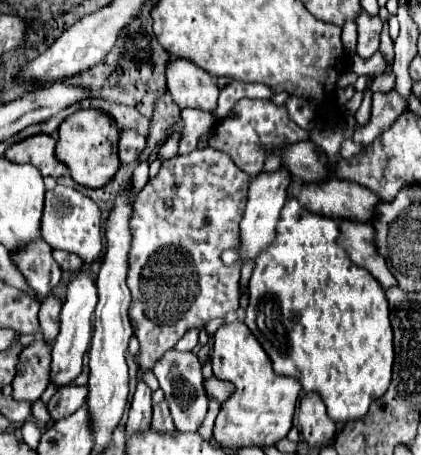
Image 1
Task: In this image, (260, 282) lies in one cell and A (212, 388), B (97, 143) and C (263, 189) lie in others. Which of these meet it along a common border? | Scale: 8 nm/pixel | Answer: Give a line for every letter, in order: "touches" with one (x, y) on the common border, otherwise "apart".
A: apart
B: apart
C: touches (275, 231)

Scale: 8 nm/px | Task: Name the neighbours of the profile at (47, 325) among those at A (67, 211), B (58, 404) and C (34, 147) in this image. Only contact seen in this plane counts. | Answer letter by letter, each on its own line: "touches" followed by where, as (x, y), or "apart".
A: apart
B: apart
C: apart

